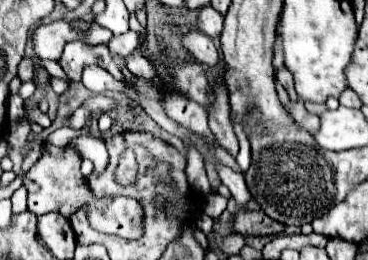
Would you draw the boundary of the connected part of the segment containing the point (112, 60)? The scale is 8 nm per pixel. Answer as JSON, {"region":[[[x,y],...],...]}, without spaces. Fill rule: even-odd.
{"region":[[[69,42],[63,50],[59,64],[73,82],[81,80],[81,72],[89,64],[97,64],[97,66],[105,68],[117,80],[123,80],[123,74],[121,74],[123,58],[113,56],[107,46],[87,46],[81,42]]]}

